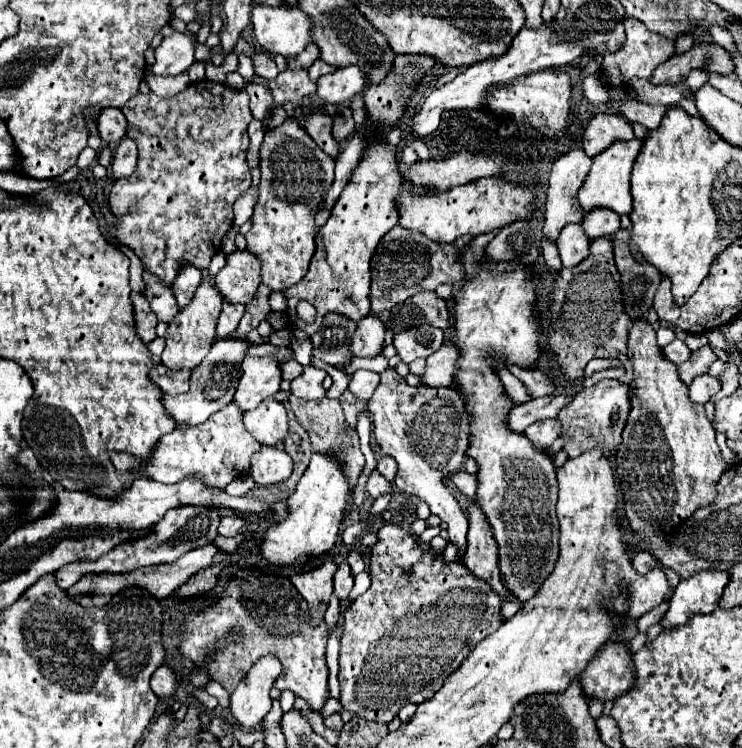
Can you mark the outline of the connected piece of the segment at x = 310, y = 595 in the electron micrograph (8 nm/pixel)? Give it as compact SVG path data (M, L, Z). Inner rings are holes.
M324 557L324 565L300 573L292 577L292 585L298 589L302 599L306 599L310 607L310 625L318 627L322 623L322 617L328 609L328 601L332 595L332 577L336 573L338 565L332 561L332 557Z

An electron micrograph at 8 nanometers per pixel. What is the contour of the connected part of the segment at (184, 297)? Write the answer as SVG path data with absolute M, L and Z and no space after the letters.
M188 265L188 267L182 269L182 273L178 273L178 279L174 281L172 291L174 291L174 297L180 305L180 309L184 309L192 301L194 291L198 289L200 281L202 281L202 273L196 267Z

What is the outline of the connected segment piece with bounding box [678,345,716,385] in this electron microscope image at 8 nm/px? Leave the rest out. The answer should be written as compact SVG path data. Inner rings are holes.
M706 345L698 351L692 353L692 357L686 361L686 363L680 363L678 365L678 373L680 373L680 379L684 385L690 385L694 381L694 377L698 375L704 375L708 371L708 367L712 365L712 361L716 359L714 351Z

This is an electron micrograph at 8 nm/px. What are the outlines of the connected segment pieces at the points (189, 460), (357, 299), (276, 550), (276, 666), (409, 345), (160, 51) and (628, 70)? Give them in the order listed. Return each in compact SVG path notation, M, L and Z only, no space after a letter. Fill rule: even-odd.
M230 403L198 427L180 425L172 433L164 435L148 461L132 459L132 455L126 453L114 453L110 457L118 473L142 473L160 483L178 483L182 479L196 477L210 487L226 489L228 483L250 471L250 455L258 451L258 447L260 443L244 429L242 411L238 405Z
M372 135L362 161L352 171L348 185L332 207L330 219L316 235L316 253L306 277L284 291L290 317L298 317L296 305L302 299L316 307L314 323L294 321L300 329L314 333L314 327L318 327L322 315L330 311L342 311L342 315L350 315L350 319L364 319L370 313L370 259L382 235L398 223L396 199L402 183L404 177L398 169L396 149Z
M312 455L312 461L308 469L304 471L302 479L296 485L296 491L288 497L288 515L282 523L272 525L262 541L262 557L272 567L294 567L308 563L312 557L328 553L340 531L342 523L342 511L344 511L344 499L346 499L346 477L342 475L342 469L330 455Z
M264 655L252 665L252 669L230 695L230 711L244 729L252 731L260 727L264 715L272 707L272 699L268 693L280 673L282 663L274 655Z
M414 327L394 337L394 347L398 357L408 365L418 357L428 357L438 351L444 343L444 331L436 327Z
M172 33L164 37L156 49L156 61L148 71L152 75L180 75L194 63L194 37L188 33Z
M624 17L624 27L626 27L626 41L618 51L604 51L602 55L602 65L600 65L600 75L606 79L610 87L618 89L628 89L632 79L650 79L652 71L668 61L674 51L676 51L676 39L666 39L654 31L650 31L642 21L634 17Z

